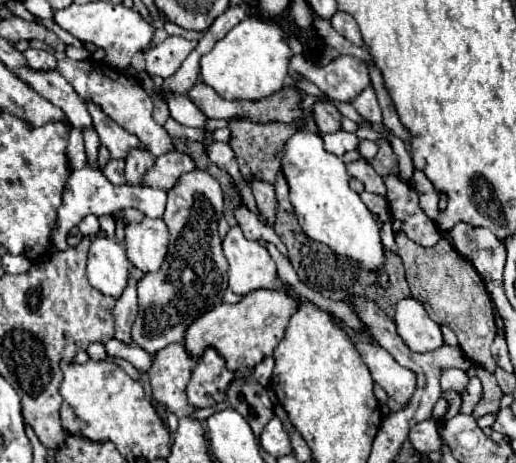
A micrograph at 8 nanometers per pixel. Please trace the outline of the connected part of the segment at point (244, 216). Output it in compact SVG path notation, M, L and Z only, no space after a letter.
M239 206L235 210L235 218L237 218L237 224L241 226L241 230L243 230L243 234L245 234L247 240L259 241L260 239L265 239L267 242L273 242L283 254L287 254L285 244L279 240L279 236L273 231L274 229L271 226L263 224L253 212L247 210L247 206Z

